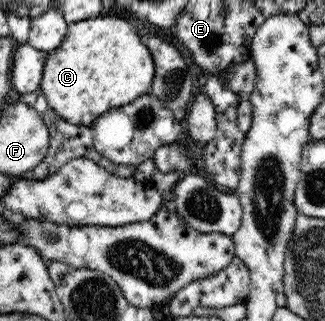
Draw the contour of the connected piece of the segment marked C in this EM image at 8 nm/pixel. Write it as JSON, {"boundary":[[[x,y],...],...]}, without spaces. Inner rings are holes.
{"boundary":[[[98,17],[69,24],[62,44],[46,55],[41,90],[64,120],[89,127],[103,113],[151,93],[154,59],[138,31],[124,19]]]}

